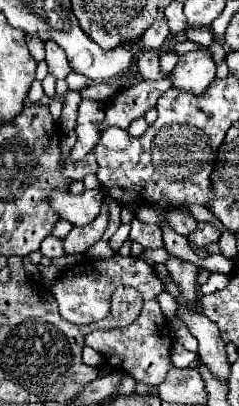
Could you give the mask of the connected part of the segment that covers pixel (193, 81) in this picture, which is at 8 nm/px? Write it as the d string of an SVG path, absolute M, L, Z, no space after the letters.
M205 48L179 56L177 66L171 72L173 86L185 92L201 94L215 78L215 62Z

